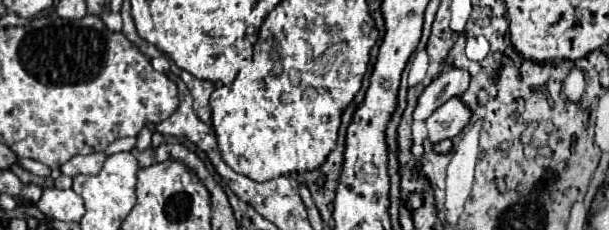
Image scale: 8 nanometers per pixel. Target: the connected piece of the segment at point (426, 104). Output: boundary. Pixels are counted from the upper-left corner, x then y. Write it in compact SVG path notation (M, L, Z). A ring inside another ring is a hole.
M453 68L447 72L441 72L419 96L419 104L413 112L415 120L427 120L439 106L443 106L449 98L461 96L469 86L469 72L461 68Z

